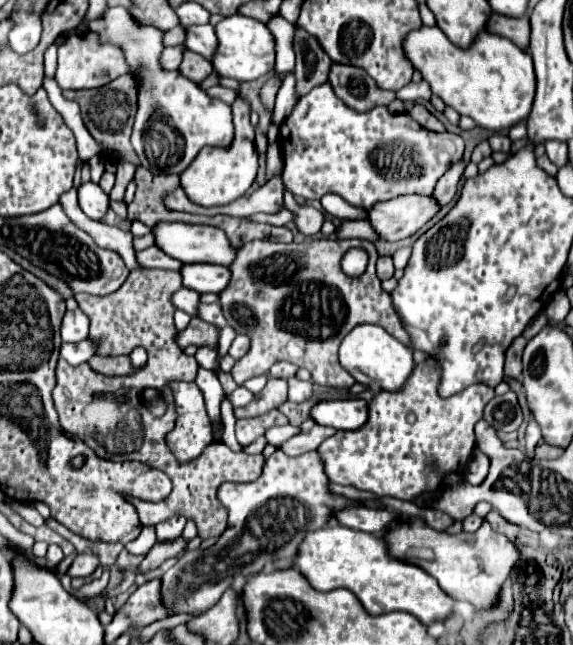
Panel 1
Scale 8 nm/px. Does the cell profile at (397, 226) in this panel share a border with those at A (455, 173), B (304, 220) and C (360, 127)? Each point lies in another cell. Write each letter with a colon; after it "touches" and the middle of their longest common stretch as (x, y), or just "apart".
A: touches (436, 199)
B: apart
C: touches (399, 195)

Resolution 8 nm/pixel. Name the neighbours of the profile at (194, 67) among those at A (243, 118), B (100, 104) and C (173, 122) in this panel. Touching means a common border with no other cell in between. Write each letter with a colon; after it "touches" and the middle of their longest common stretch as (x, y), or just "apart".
A: apart
B: apart
C: touches (187, 77)

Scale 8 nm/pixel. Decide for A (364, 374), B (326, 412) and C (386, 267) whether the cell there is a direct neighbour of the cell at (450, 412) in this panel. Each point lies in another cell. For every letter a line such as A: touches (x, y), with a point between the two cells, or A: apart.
A: touches (402, 386)
B: touches (362, 426)
C: apart

